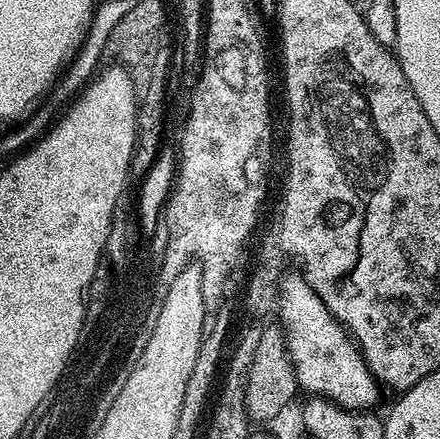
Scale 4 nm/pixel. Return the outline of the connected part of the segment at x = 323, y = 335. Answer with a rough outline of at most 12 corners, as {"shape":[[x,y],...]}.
{"shape":[[285,283],[280,317],[299,388],[350,411],[380,384],[313,289]]}

